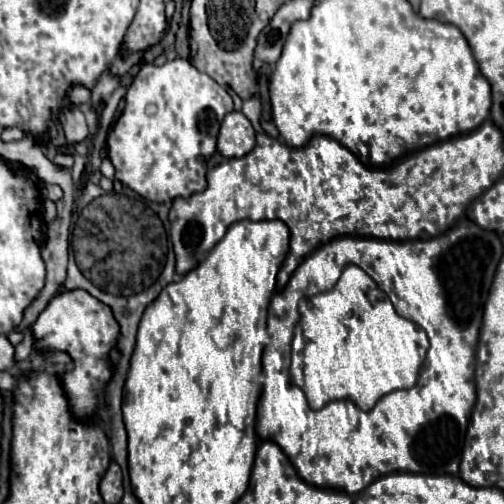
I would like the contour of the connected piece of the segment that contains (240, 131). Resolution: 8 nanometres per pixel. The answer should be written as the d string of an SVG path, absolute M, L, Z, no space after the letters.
M229 112L221 122L217 152L225 158L243 158L255 146L255 130L241 112Z

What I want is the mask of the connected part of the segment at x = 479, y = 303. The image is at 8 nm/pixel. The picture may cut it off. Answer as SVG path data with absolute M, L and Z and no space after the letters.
M463 218L459 226L449 228L445 234L431 238L427 242L335 238L333 242L317 248L295 270L295 274L287 282L287 290L299 292L305 296L331 290L341 278L345 266L355 264L375 280L379 290L387 294L387 298L393 302L393 308L399 316L419 324L425 330L429 338L427 358L423 362L419 380L413 388L395 390L383 396L375 404L375 408L369 412L361 412L361 409L351 400L335 400L323 406L321 410L311 410L307 406L307 398L303 390L295 386L289 378L289 342L293 342L293 326L297 326L297 318L301 318L301 312L297 310L299 300L305 296L283 296L279 292L273 296L269 306L267 332L271 340L263 352L263 394L257 406L257 436L261 440L277 442L277 446L281 446L281 450L293 462L301 478L309 482L311 486L321 486L323 490L333 488L333 490L345 490L345 494L357 494L365 486L369 486L373 478L379 478L381 474L393 474L393 472L457 476L465 432L467 432L467 424L475 404L473 360L475 360L475 348L479 338L479 326L483 318L483 304L487 300L487 292L493 282L493 274L495 274L497 262L501 260L501 254L503 254L501 238L495 232L487 232L479 228L469 218Z

